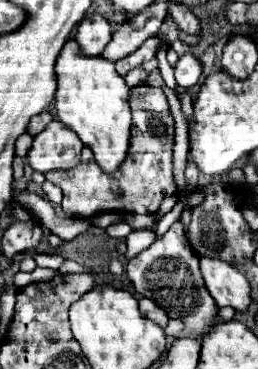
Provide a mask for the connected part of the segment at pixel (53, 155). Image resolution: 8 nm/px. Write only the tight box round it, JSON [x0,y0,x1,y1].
[26,120,84,174]

